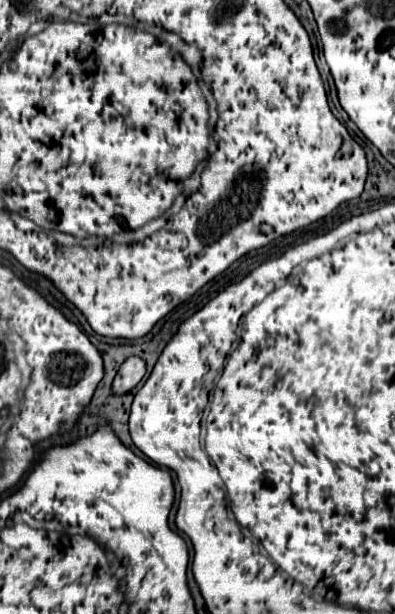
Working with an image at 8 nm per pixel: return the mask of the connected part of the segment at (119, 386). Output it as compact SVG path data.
M129 357L113 379L113 385L111 385L113 395L129 393L143 379L143 375L145 375L145 361L139 357Z

